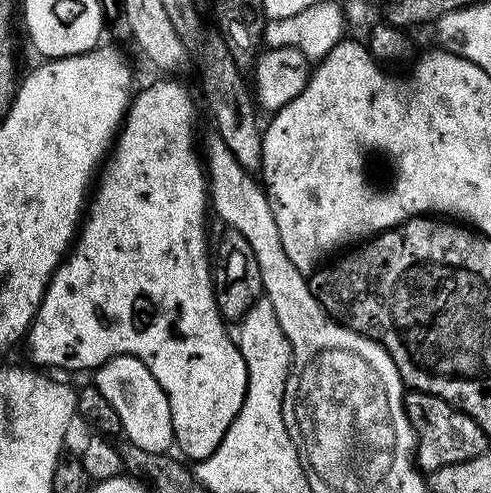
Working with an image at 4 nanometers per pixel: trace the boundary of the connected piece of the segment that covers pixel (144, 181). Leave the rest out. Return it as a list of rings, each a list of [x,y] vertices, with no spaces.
[[[161,76],[158,82],[153,82],[150,86],[145,86],[134,93],[130,103],[129,110],[125,114],[125,120],[121,124],[120,130],[117,132],[115,145],[112,147],[111,153],[107,158],[107,165],[100,171],[99,177],[95,182],[95,189],[91,194],[91,209],[84,215],[83,221],[79,227],[79,233],[67,255],[62,261],[61,265],[57,267],[57,271],[53,273],[53,279],[49,282],[49,287],[45,289],[45,299],[41,301],[41,307],[37,309],[37,313],[33,316],[33,321],[29,324],[27,331],[27,343],[29,342],[29,358],[34,367],[49,368],[45,366],[54,366],[57,370],[89,370],[89,372],[96,371],[98,366],[101,366],[107,360],[117,358],[121,354],[130,354],[133,358],[138,358],[143,364],[149,366],[149,371],[155,376],[155,380],[159,380],[159,384],[163,388],[163,392],[169,401],[171,408],[171,424],[173,425],[173,440],[176,449],[181,449],[186,454],[186,459],[193,458],[192,460],[200,460],[211,456],[211,452],[215,452],[215,448],[219,448],[219,444],[223,440],[223,436],[227,432],[227,428],[231,424],[231,420],[235,420],[235,416],[239,412],[239,408],[245,399],[247,392],[247,364],[241,355],[241,347],[236,341],[233,342],[229,339],[229,334],[225,331],[227,326],[226,319],[222,318],[217,302],[213,299],[213,276],[211,273],[211,242],[205,239],[205,210],[207,214],[207,171],[203,165],[202,155],[199,153],[199,138],[197,142],[197,134],[193,131],[193,125],[197,122],[197,106],[193,103],[193,94],[181,82],[176,82],[176,77]]]

